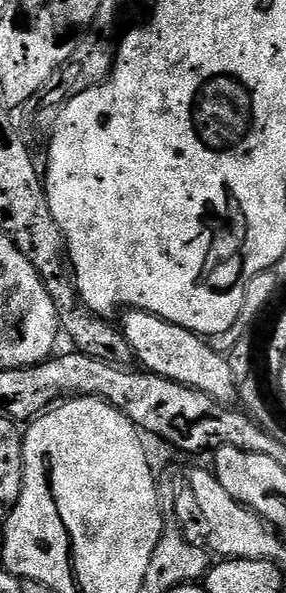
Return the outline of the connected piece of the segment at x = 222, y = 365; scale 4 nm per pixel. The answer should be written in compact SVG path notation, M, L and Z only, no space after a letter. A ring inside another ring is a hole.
M130 309L124 314L125 322L119 328L124 333L127 343L131 343L133 356L142 361L144 368L151 373L183 383L195 391L211 395L211 399L233 403L238 400L237 384L228 360L212 349L206 338L179 327L154 313L144 313L142 309Z

